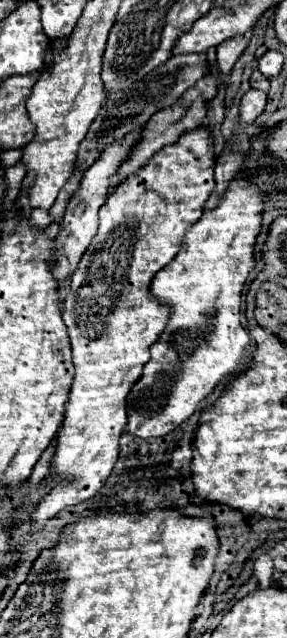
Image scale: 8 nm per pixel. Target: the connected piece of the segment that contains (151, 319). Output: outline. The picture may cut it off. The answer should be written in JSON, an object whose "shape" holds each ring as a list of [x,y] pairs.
{"shape":[[[206,129],[188,131],[174,145],[166,145],[154,153],[150,163],[146,163],[136,175],[122,181],[98,211],[98,233],[82,255],[82,261],[72,275],[72,285],[64,299],[62,317],[72,343],[76,375],[68,393],[64,421],[56,435],[54,457],[50,461],[52,479],[56,483],[32,511],[32,517],[36,519],[30,519],[30,535],[42,529],[46,521],[64,507],[90,499],[106,483],[118,459],[118,437],[126,427],[126,395],[136,383],[138,375],[142,375],[142,367],[150,359],[148,349],[164,331],[170,313],[148,295],[148,287],[152,277],[180,251],[182,239],[190,225],[202,217],[202,207],[214,189],[214,163],[216,161],[210,133]]]}

